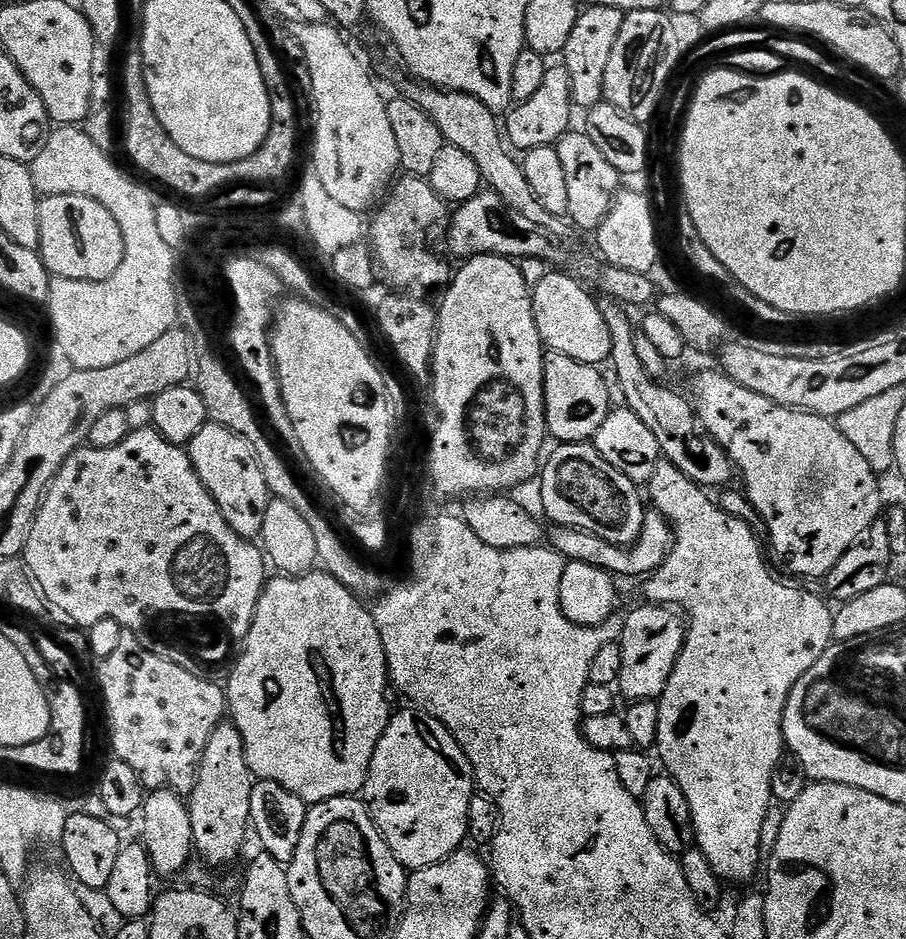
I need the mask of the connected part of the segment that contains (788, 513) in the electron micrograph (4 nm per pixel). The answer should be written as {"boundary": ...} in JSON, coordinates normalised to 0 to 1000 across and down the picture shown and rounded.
{"boundary":[[[798,394],[789,395],[777,396],[768,405],[768,442],[779,454],[783,464],[804,480],[816,510],[817,507],[821,510],[826,532],[843,553],[852,584],[865,595],[866,603],[879,613],[913,613],[925,594],[945,580],[961,558],[972,553],[969,504],[956,488],[951,488],[951,483],[947,483],[947,478],[934,468],[934,462],[929,462],[926,450],[913,443],[859,432],[850,428],[850,424],[823,415],[823,411],[807,405]]]}

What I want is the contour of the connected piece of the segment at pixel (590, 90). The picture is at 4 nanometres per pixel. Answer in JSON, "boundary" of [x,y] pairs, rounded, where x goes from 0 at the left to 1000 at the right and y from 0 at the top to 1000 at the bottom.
{"boundary":[[[649,6],[641,12],[638,23],[634,23],[634,33],[620,56],[620,70],[629,79],[631,109],[637,116],[648,117],[667,106],[669,69],[673,66],[678,45],[682,45],[690,16],[678,6]]]}

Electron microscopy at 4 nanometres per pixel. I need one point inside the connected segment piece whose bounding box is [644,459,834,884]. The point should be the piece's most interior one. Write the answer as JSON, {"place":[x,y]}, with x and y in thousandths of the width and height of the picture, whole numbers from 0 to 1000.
{"place":[827,682]}

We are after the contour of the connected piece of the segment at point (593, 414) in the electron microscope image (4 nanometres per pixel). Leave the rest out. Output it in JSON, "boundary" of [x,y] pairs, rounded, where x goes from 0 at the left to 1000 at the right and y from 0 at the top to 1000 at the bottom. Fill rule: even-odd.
{"boundary":[[[605,375],[600,380],[600,423],[603,424],[603,443],[605,459],[610,470],[618,473],[642,473],[652,470],[658,460],[669,449],[671,440],[678,433],[675,422],[671,419],[671,409],[662,397],[661,391],[643,388],[634,381],[625,381],[625,377]]]}

